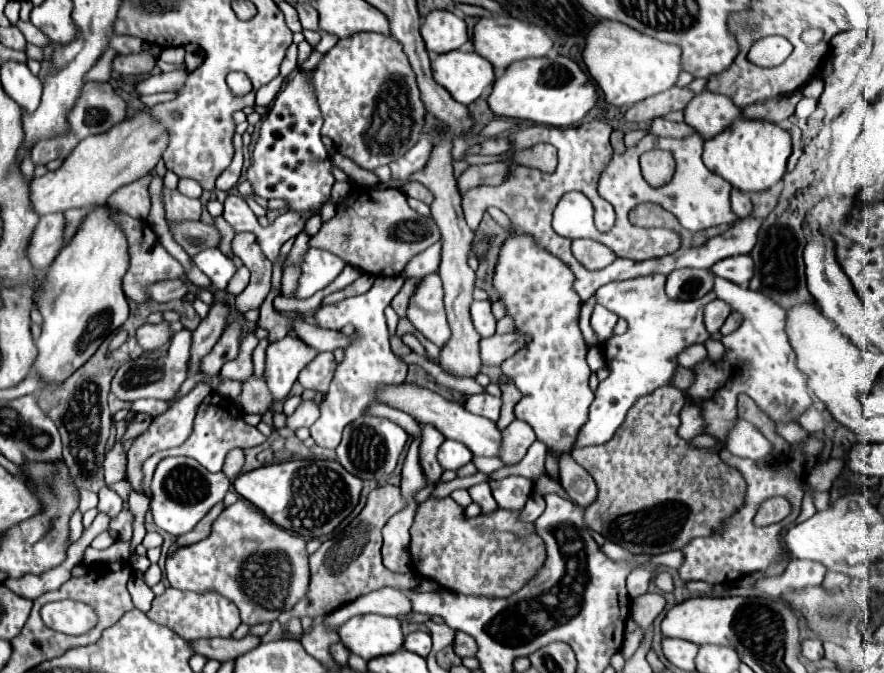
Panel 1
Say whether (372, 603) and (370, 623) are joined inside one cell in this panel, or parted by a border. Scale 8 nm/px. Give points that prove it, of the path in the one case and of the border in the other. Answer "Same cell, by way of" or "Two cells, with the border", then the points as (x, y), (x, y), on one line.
Two cells, with the border (337, 628), (341, 626), (341, 624), (347, 622), (347, 620), (350, 620), (351, 618), (354, 618), (358, 615), (378, 614), (381, 616), (400, 618)

